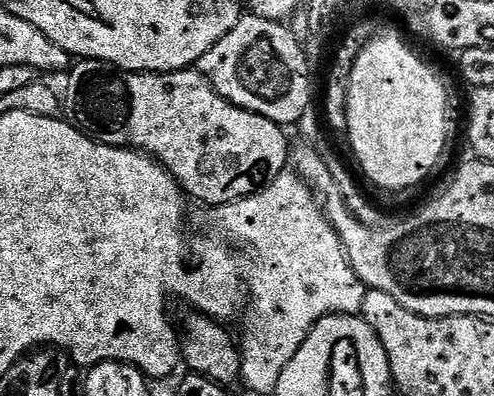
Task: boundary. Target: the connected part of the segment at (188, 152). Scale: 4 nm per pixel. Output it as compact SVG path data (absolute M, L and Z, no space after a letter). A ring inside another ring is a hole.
M90 58L77 61L71 67L68 76L68 95L65 93L62 98L62 106L66 111L67 121L71 122L77 130L84 131L89 138L93 138L95 142L100 142L104 146L122 146L129 150L138 150L141 154L155 158L161 166L165 166L172 173L172 179L179 184L180 189L184 191L189 199L197 198L198 201L205 202L208 208L225 206L234 200L250 196L255 190L260 190L264 187L267 182L274 181L289 165L290 146L288 150L288 138L284 135L285 127L281 123L270 121L266 116L258 116L254 112L243 110L234 104L230 104L212 87L208 77L205 74L201 74L199 69L165 70L163 74L121 72L117 66L111 66L108 62L99 62Z

